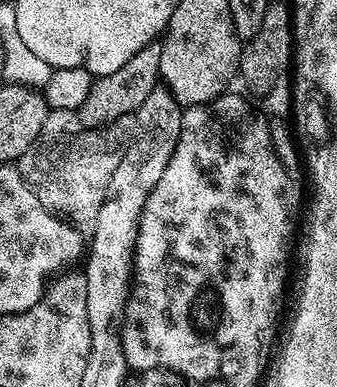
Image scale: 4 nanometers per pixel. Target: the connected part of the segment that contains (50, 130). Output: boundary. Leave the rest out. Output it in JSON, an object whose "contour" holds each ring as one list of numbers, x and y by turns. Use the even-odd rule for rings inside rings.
{"contour":[[52,110,37,141,18,159,17,166,23,180,48,211,75,225,91,225,109,196,113,173,121,165,132,136,130,118,118,119,106,127,85,127,77,125,72,112]]}

